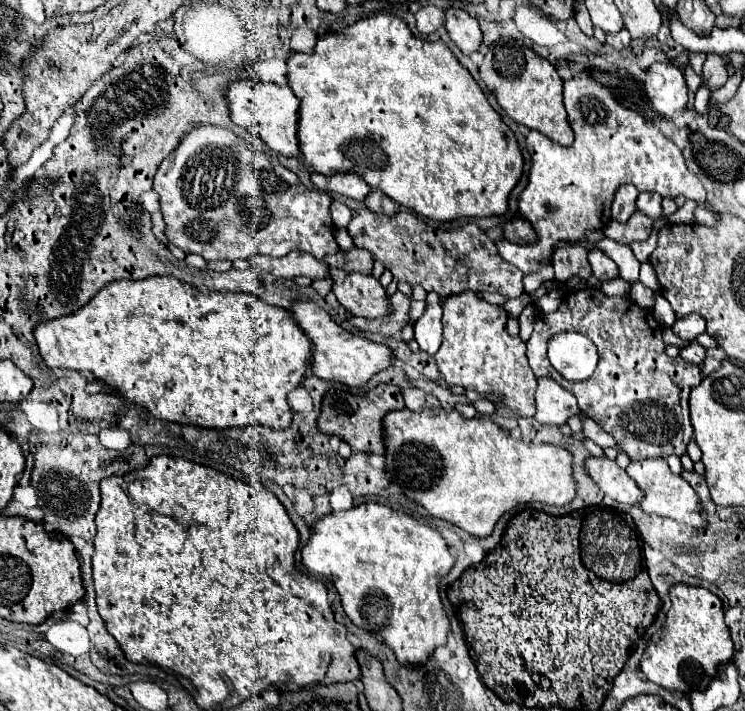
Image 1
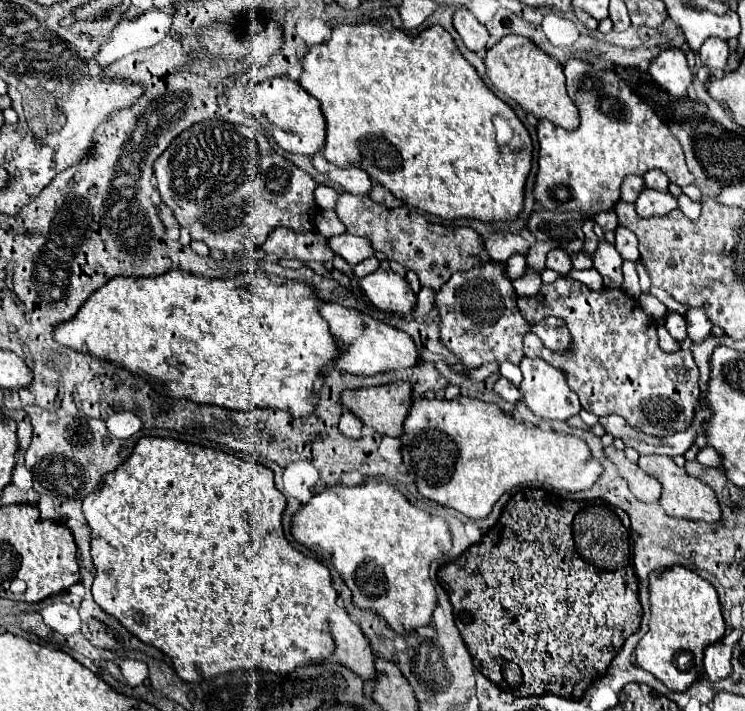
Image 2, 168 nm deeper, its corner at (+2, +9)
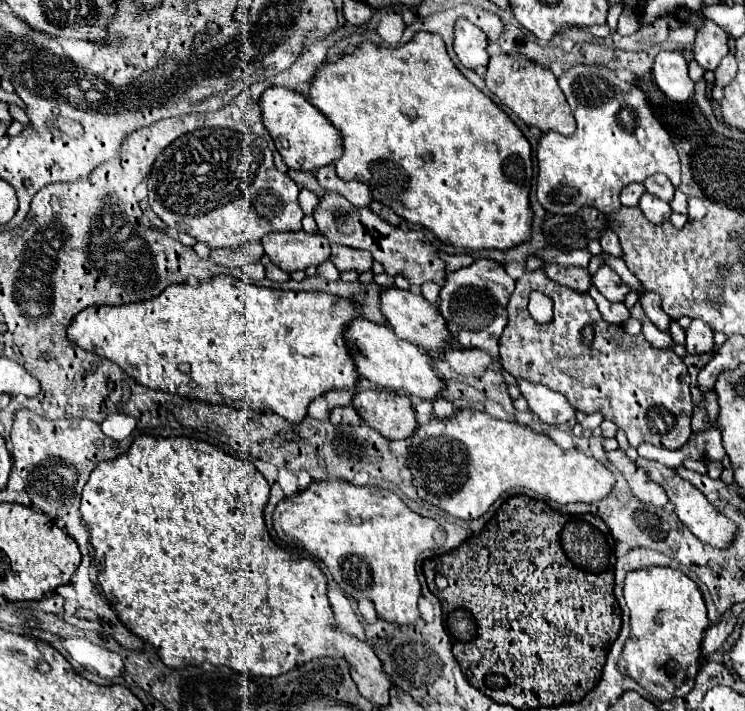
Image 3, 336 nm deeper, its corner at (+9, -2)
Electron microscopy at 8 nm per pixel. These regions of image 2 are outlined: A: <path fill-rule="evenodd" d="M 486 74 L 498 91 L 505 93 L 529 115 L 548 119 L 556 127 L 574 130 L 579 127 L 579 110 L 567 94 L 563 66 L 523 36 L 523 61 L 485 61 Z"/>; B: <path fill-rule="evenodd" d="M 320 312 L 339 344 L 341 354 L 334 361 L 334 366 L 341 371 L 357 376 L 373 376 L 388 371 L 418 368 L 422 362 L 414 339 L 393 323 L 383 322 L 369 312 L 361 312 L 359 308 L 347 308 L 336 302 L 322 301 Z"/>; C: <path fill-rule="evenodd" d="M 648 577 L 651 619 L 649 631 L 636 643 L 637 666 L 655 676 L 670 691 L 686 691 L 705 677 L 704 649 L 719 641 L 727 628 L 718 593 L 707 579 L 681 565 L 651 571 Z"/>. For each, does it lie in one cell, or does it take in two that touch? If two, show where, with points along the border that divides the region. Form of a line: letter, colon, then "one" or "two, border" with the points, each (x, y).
A: one
B: one
C: one

